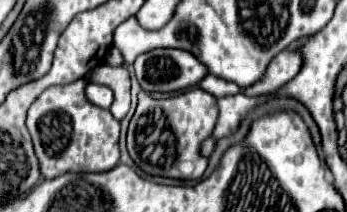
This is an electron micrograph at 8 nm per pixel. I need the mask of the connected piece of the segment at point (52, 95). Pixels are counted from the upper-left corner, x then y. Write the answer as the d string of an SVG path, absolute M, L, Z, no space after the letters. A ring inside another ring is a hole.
M85 78L67 86L51 86L31 104L27 112L27 128L33 138L43 178L55 178L65 172L105 172L119 162L121 124L109 110L103 110L87 100L85 86ZM61 112L69 118L67 126L61 126Z

